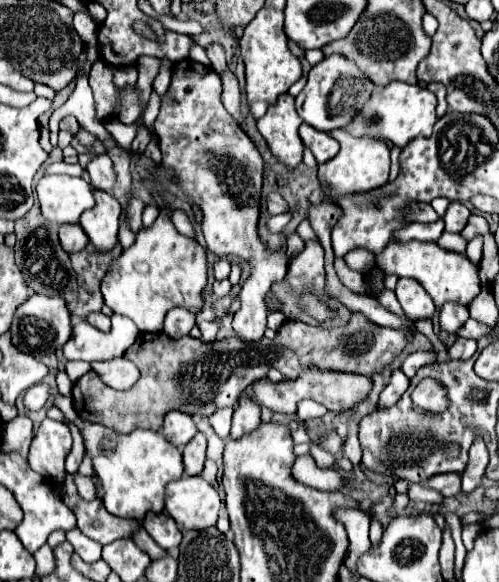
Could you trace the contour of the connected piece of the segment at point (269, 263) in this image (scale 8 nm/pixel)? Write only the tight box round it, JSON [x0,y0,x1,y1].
[153,58,287,342]

